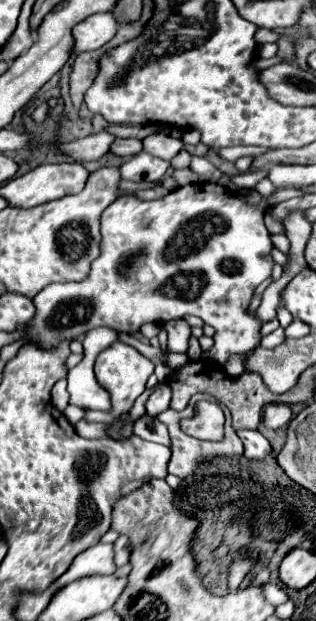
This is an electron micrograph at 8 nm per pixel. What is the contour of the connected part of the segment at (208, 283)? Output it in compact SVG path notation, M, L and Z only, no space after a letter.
M196 183L196 185L186 185L186 187L178 187L174 189L172 193L168 193L166 197L162 199L156 199L156 201L142 201L138 199L136 195L120 195L112 205L108 205L108 209L104 209L102 217L100 217L100 233L102 233L102 241L100 241L100 255L96 261L92 261L92 267L90 267L90 273L84 281L80 283L64 283L64 285L48 285L46 289L42 289L36 297L34 297L34 305L36 305L36 317L28 323L28 333L26 333L26 339L28 341L40 341L46 349L58 345L60 341L64 339L74 339L78 335L84 335L86 331L94 329L94 327L100 327L100 325L106 325L110 329L116 329L116 331L126 331L126 333L134 333L140 329L142 323L168 323L170 319L182 319L186 315L196 315L200 317L206 325L214 327L216 333L214 333L214 347L206 353L202 353L204 359L210 359L218 365L224 365L226 359L232 355L232 353L246 353L246 351L252 351L256 345L260 345L260 319L248 311L248 305L250 305L250 299L252 299L252 293L254 289L270 277L272 273L272 255L270 255L270 249L272 249L272 241L270 241L270 235L268 235L268 229L264 225L264 215L246 205L232 189L228 187L222 187L218 183Z

